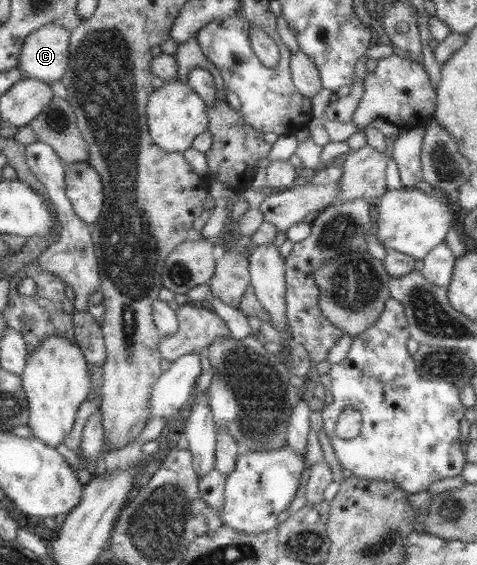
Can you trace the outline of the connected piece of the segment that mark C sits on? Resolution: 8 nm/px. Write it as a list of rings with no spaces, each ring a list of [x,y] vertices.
[[[46,24],[30,32],[22,43],[20,70],[48,84],[60,81],[69,64],[70,37],[71,31],[60,24]]]

